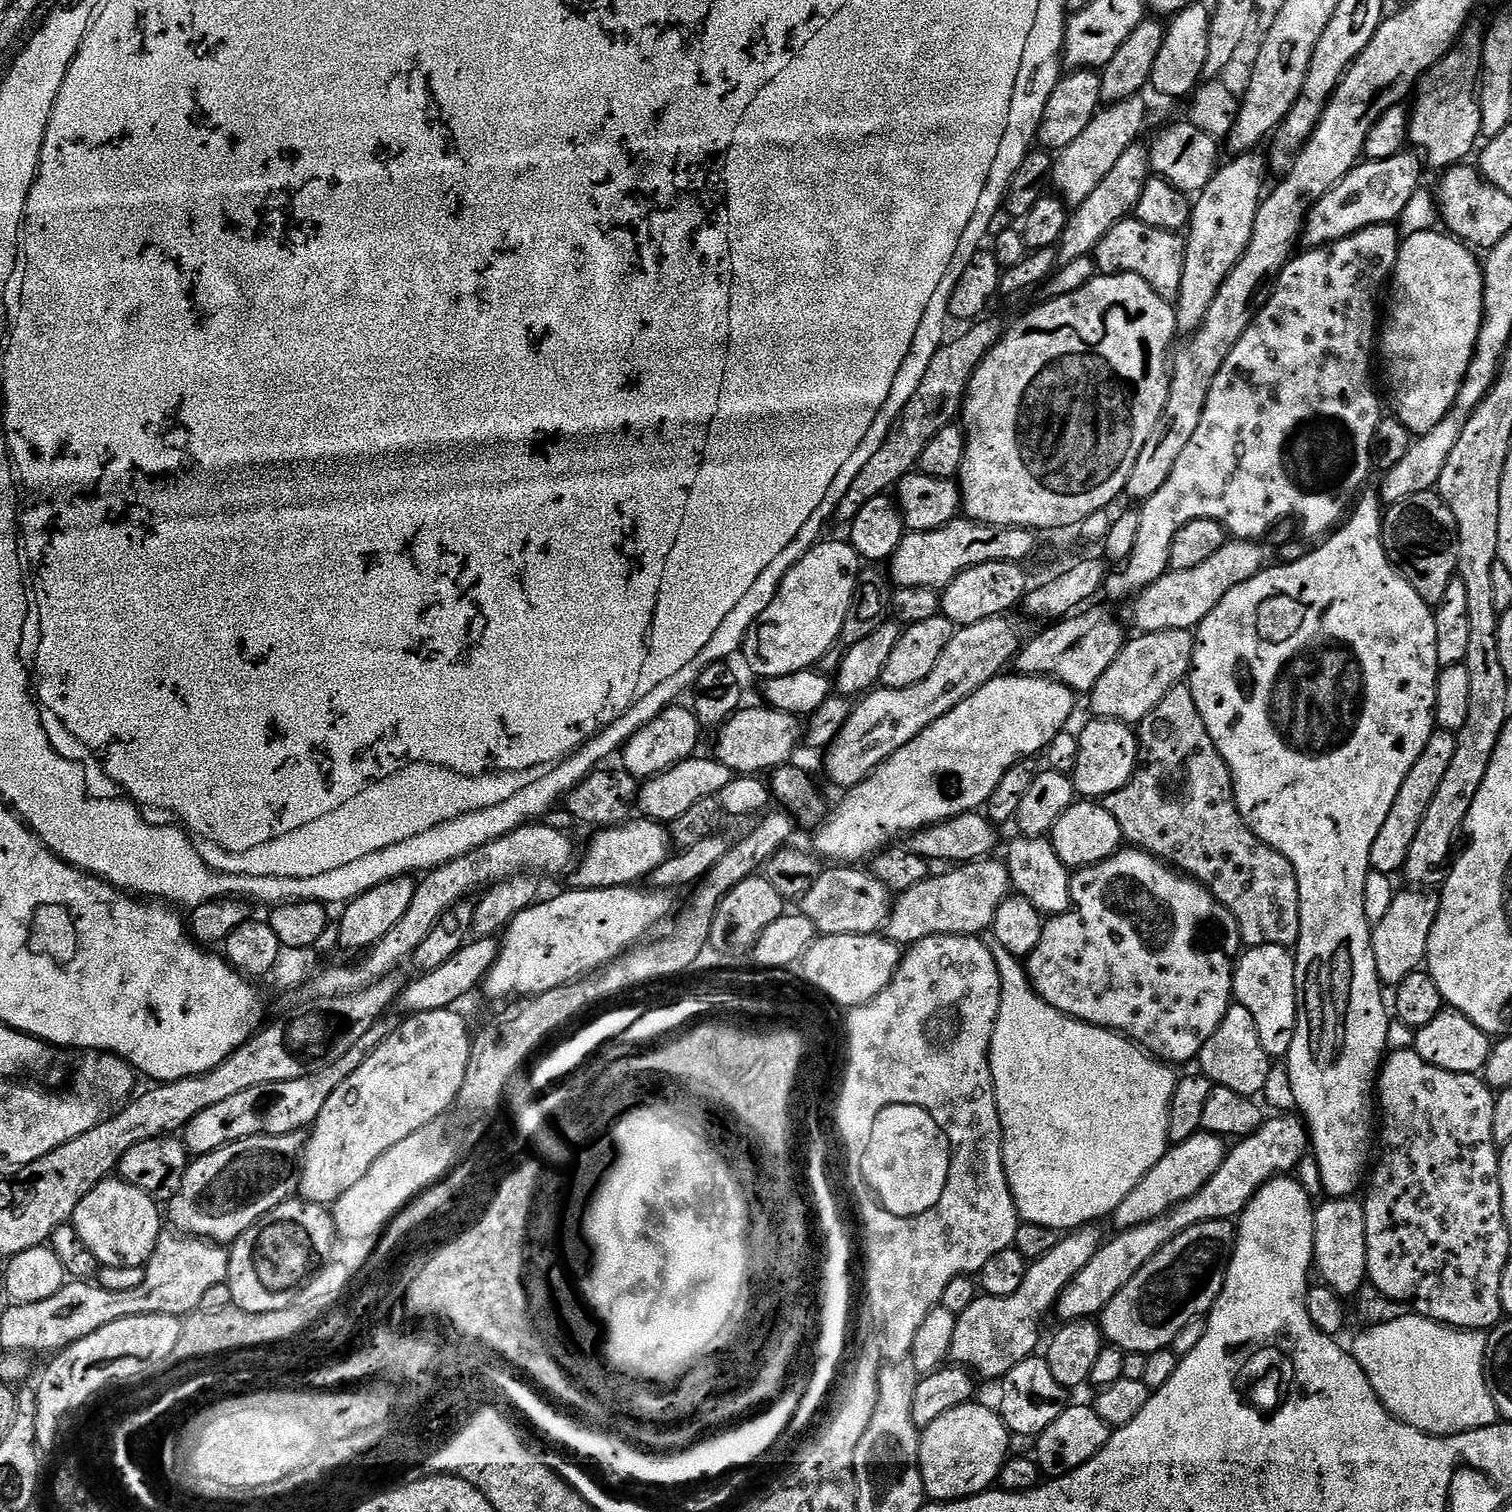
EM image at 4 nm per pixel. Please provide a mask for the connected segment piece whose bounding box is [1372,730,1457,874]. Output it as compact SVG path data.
M1437 730L1432 733L1426 750L1410 770L1406 782L1402 782L1402 790L1374 842L1372 867L1375 871L1393 874L1392 872L1399 873L1403 869L1414 838L1418 834L1418 828L1424 821L1426 810L1430 806L1434 794L1438 794L1438 786L1442 786L1442 778L1446 778L1446 770L1450 770L1450 762L1454 762L1456 742L1457 737L1451 732Z

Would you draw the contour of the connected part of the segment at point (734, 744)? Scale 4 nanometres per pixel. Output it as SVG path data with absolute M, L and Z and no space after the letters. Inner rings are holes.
M759 706L760 708L741 707L740 711L719 729L716 740L715 759L726 765L740 776L756 776L771 773L777 768L787 765L796 747L802 744L801 717L779 712L776 708Z

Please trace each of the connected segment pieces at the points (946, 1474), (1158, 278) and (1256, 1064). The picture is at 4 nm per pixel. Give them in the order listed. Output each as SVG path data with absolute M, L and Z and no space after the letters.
M969 1402L958 1406L953 1412L942 1414L942 1418L930 1422L930 1426L923 1429L920 1438L920 1473L924 1483L924 1494L932 1502L951 1502L965 1500L977 1496L980 1492L987 1492L1000 1479L1000 1472L1004 1468L1005 1460L1009 1459L1008 1440L1010 1433L1004 1421L1000 1419L999 1411L987 1408L984 1404Z
M1137 218L1123 220L1102 238L1094 253L1094 261L1105 276L1134 274L1145 280L1167 304L1175 305L1182 290L1184 259L1188 249L1186 240L1179 231L1156 229Z
M1233 1003L1228 1009L1226 1018L1220 1023L1210 1042L1206 1042L1206 1046L1200 1051L1199 1064L1199 1071L1207 1076L1215 1087L1234 1090L1234 1094L1253 1098L1263 1093L1266 1078L1274 1067L1266 1050L1262 1050L1262 1038L1258 1038L1258 1026L1254 1026L1254 1017L1250 1010L1237 1003Z

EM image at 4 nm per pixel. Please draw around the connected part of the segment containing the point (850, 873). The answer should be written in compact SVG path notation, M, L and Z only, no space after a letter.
M832 866L829 870L821 871L818 882L799 901L799 911L810 922L814 922L817 933L820 936L874 936L877 935L887 925L888 917L892 915L894 907L893 897L886 886L878 882L871 871L861 869L856 866Z

